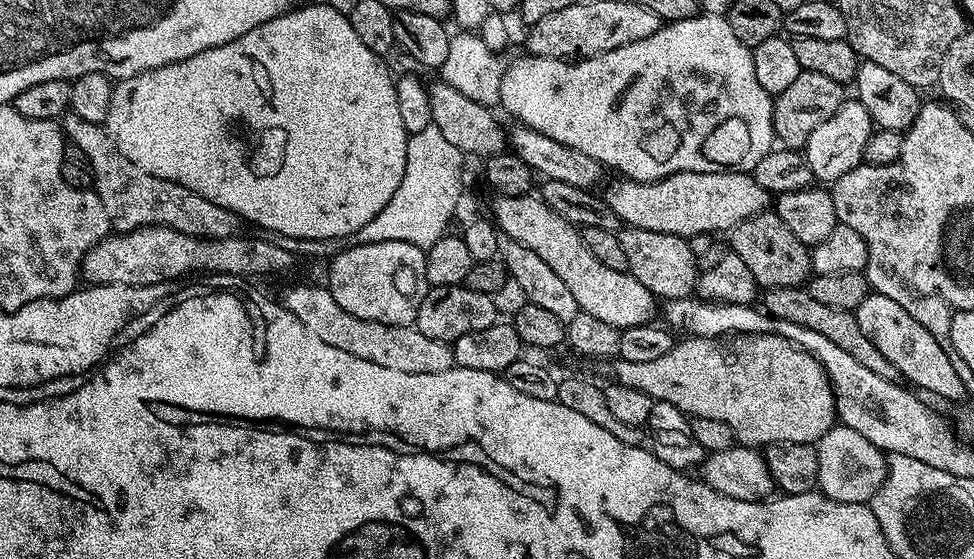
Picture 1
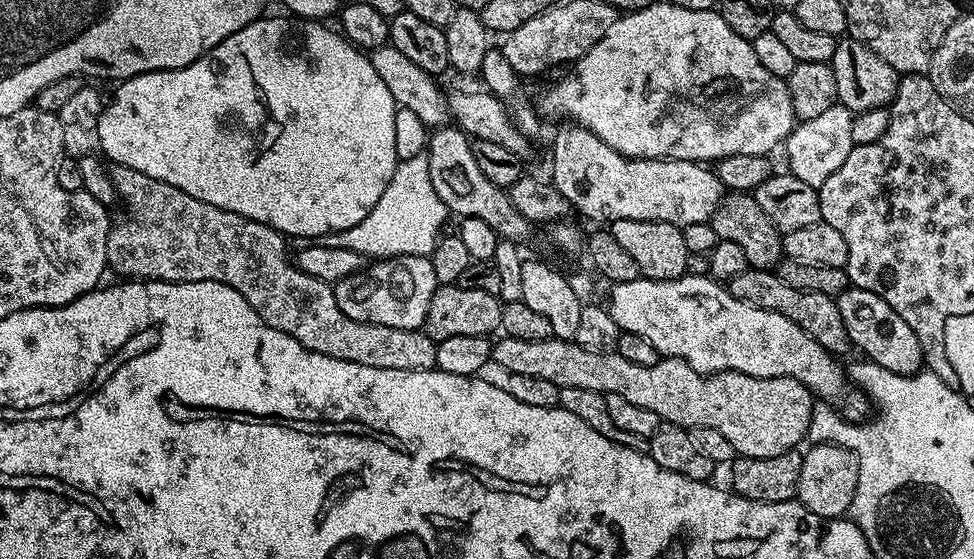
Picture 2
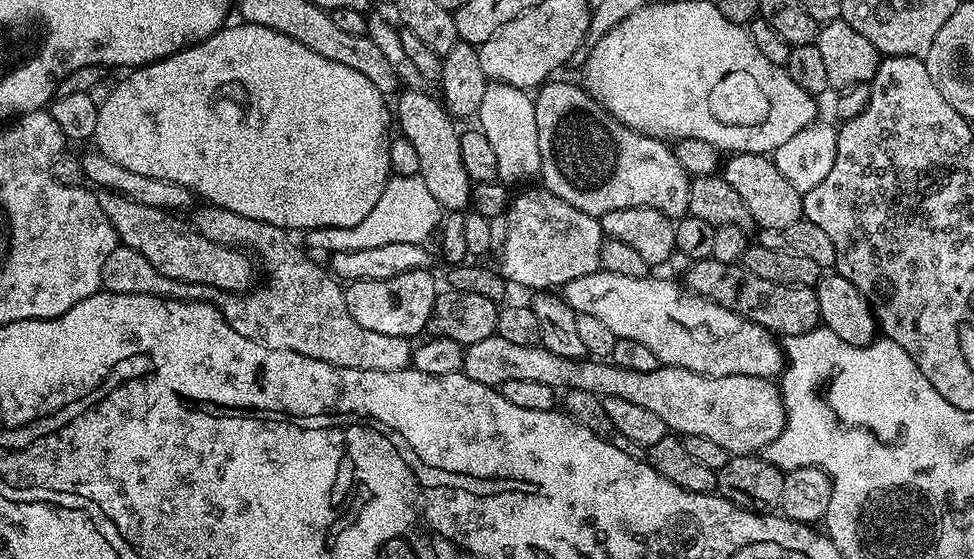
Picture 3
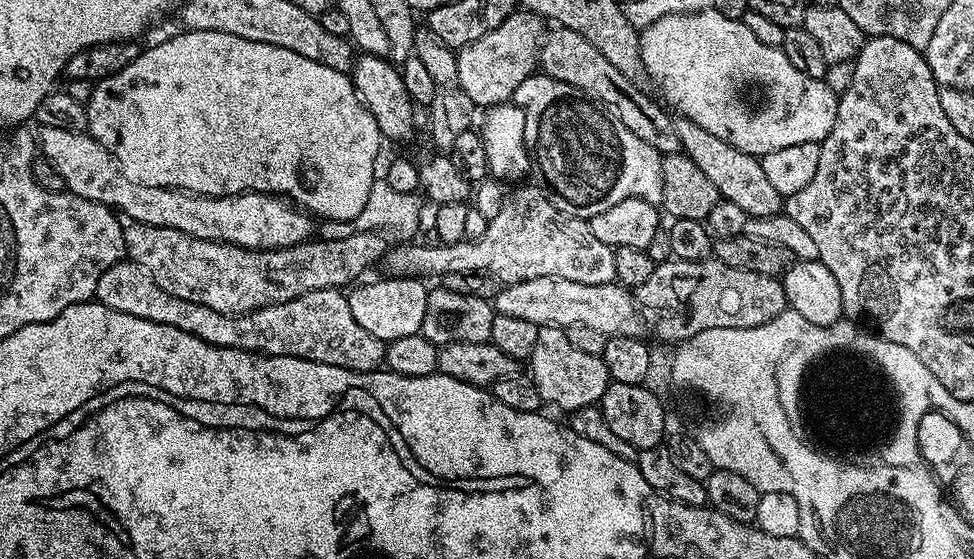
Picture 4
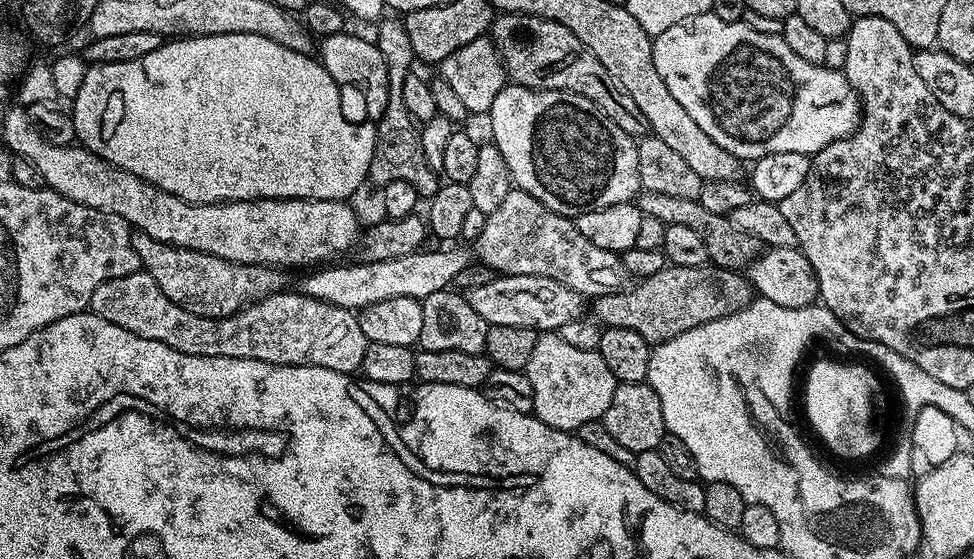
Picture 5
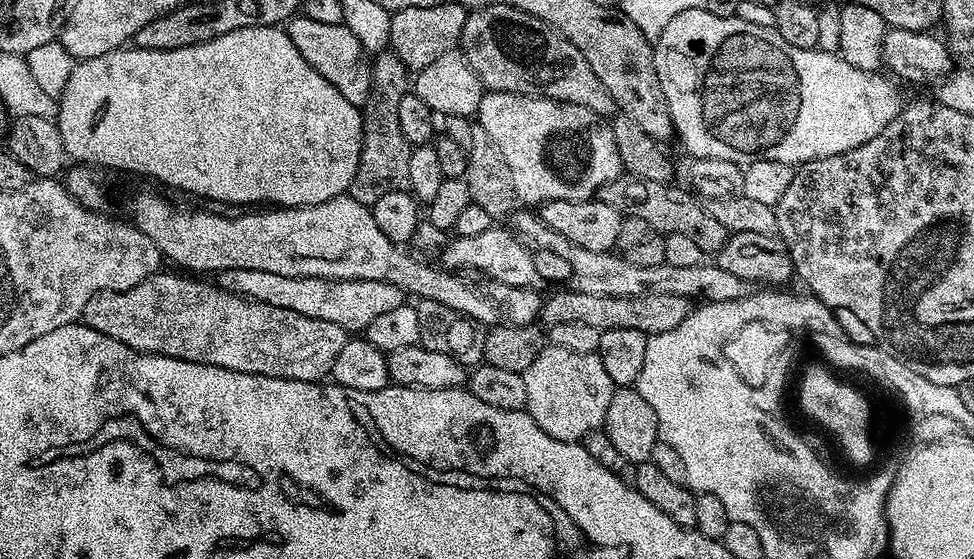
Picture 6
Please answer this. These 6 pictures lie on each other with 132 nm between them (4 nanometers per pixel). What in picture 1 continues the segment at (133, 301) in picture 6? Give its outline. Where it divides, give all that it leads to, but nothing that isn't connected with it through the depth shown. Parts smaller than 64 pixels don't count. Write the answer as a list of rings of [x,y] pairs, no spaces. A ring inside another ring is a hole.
[[[72,111],[63,117],[62,127],[66,139],[85,154],[96,197],[106,206],[106,214],[116,232],[133,232],[157,224],[205,240],[226,240],[239,233],[236,231],[242,227],[241,221],[230,210],[214,206],[214,202],[186,190],[186,186],[178,186],[178,182],[154,178],[154,174],[146,174],[146,170],[134,166],[134,162],[114,146],[107,128],[86,122],[86,118],[78,118]],[[296,284],[288,288],[282,297],[282,303],[310,334],[322,338],[337,350],[346,350],[354,358],[366,358],[366,362],[375,362],[377,366],[387,366],[389,370],[402,370],[406,374],[438,374],[450,370],[452,363],[452,345],[443,340],[426,338],[415,326],[403,324],[390,326],[386,322],[370,322],[366,318],[354,318],[346,314],[330,294],[326,286],[316,284]]]

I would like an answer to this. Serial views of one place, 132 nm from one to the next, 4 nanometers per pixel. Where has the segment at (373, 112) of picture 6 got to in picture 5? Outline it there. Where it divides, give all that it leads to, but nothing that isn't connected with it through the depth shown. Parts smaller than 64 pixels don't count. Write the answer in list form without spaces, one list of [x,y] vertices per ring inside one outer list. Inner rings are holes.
[[[384,18],[379,21],[376,33],[376,48],[382,54],[388,69],[388,101],[382,115],[375,121],[376,145],[374,146],[374,158],[370,162],[367,183],[376,184],[377,189],[385,188],[390,182],[410,182],[421,197],[430,198],[436,193],[438,187],[437,173],[432,171],[422,154],[422,142],[420,141],[420,128],[417,121],[406,110],[406,102],[402,102],[402,86],[406,78],[413,71],[414,57],[410,38],[406,38],[403,19]]]

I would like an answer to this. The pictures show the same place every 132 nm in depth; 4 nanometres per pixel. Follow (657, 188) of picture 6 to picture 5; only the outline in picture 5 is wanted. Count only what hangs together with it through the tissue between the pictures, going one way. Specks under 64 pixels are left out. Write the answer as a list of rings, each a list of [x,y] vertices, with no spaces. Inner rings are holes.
[[[644,190],[635,197],[634,203],[644,215],[658,218],[658,222],[662,222],[665,226],[670,224],[687,226],[690,230],[696,231],[702,238],[702,243],[706,245],[709,261],[717,268],[743,269],[758,254],[758,241],[755,238],[750,234],[741,234],[739,230],[734,230],[727,216],[714,214],[714,210],[706,210],[706,206],[702,206],[699,200],[674,198],[674,194],[658,194]]]

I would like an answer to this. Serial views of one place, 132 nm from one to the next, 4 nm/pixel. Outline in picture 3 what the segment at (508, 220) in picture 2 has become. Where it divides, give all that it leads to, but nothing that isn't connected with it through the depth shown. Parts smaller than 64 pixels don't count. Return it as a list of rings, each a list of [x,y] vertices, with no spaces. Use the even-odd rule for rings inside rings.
[[[413,88],[401,91],[395,97],[396,104],[394,100],[394,120],[399,135],[405,136],[414,145],[414,151],[418,154],[420,177],[422,182],[426,182],[430,194],[434,194],[441,209],[458,212],[469,207],[474,187],[474,181],[466,174],[466,166],[462,166],[461,129],[456,128],[457,121],[443,103],[437,97],[435,100],[428,95],[427,91],[419,92]]]

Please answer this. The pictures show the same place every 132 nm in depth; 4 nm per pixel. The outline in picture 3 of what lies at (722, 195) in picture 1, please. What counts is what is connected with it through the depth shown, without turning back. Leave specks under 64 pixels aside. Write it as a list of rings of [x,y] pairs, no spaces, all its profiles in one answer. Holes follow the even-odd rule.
[[[552,78],[541,84],[534,96],[543,187],[562,198],[562,202],[597,218],[610,210],[626,210],[630,206],[650,206],[673,218],[689,215],[690,177],[682,162],[678,162],[675,151],[665,141],[643,136],[641,132],[635,132],[615,120],[579,83],[567,84],[556,79],[560,78]]]

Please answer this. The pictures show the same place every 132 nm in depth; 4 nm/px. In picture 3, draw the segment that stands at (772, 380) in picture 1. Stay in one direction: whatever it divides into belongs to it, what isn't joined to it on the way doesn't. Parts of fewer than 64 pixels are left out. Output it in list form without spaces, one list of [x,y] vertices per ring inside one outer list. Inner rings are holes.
[[[495,335],[482,338],[482,342],[467,345],[464,350],[465,376],[474,378],[474,382],[499,386],[506,382],[515,382],[523,378],[529,382],[543,382],[545,386],[557,390],[586,390],[599,396],[617,396],[626,398],[626,402],[635,402],[646,410],[651,410],[657,418],[662,418],[673,433],[681,437],[697,436],[710,438],[710,442],[718,442],[722,450],[734,456],[751,456],[763,453],[782,434],[788,415],[784,409],[784,393],[772,380],[763,380],[753,376],[734,374],[733,376],[700,376],[690,370],[661,366],[658,370],[646,370],[641,374],[638,370],[622,370],[622,366],[609,362],[604,358],[581,358],[571,360],[554,354],[543,346],[517,346],[514,342],[506,342],[506,338]]]

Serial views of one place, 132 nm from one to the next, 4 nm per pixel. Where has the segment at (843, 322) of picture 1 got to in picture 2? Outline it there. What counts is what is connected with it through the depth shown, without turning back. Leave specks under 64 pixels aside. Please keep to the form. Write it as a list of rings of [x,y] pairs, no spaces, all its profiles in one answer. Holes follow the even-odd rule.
[[[747,268],[742,274],[727,281],[727,290],[742,302],[750,306],[758,306],[762,310],[774,310],[774,314],[782,314],[782,318],[790,318],[794,326],[802,326],[814,342],[818,342],[828,352],[841,354],[852,348],[850,334],[846,334],[846,325],[842,323],[842,314],[838,314],[838,306],[833,297],[806,290],[794,290],[794,286],[786,286],[782,278],[772,270]]]

